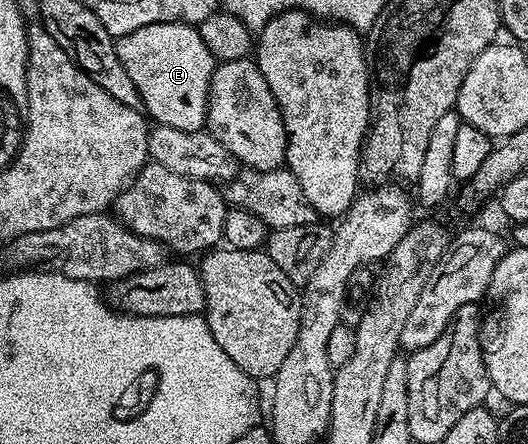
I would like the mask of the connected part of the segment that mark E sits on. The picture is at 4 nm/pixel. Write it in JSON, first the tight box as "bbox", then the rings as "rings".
{"bbox":[116,25,216,132],"rings":[[[195,25],[140,26],[140,30],[132,30],[132,34],[117,37],[116,43],[120,62],[140,94],[145,115],[154,124],[176,126],[176,130],[189,132],[205,129],[216,61],[208,46],[204,46],[204,38],[200,38]]]}

